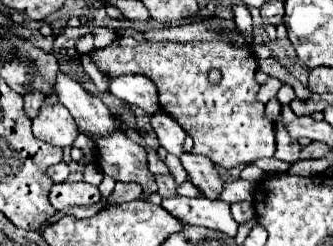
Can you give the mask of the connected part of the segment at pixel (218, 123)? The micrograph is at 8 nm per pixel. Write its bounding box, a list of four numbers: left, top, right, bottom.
[89,37,275,169]

